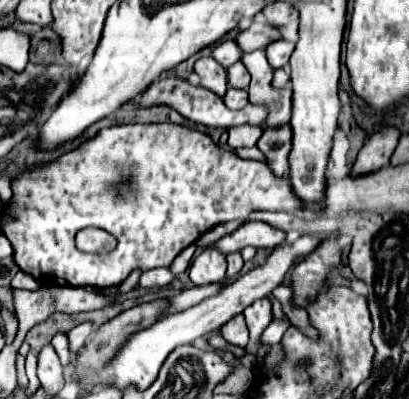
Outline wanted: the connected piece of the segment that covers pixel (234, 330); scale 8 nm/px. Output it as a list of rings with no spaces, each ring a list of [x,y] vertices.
[[[242,313],[232,317],[230,321],[226,321],[220,329],[222,337],[244,337],[244,341],[248,341],[248,329],[246,329],[246,325],[242,325],[242,321],[244,321]]]

